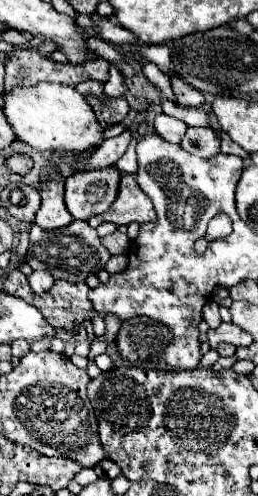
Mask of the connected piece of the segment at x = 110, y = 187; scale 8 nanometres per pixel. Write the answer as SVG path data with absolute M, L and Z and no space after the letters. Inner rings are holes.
M117 167L95 169L89 173L73 173L65 180L65 205L73 219L87 221L105 213L115 201L119 189Z

